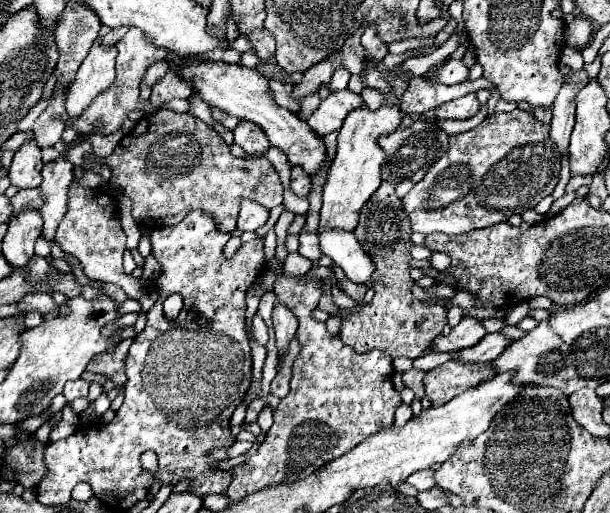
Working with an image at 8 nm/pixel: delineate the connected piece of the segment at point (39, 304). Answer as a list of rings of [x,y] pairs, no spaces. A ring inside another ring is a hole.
[[[27,294],[27,298],[23,298],[23,302],[19,304],[19,308],[23,312],[35,310],[35,312],[47,314],[47,312],[59,310],[59,304],[55,304],[55,300],[51,298],[51,294]]]

